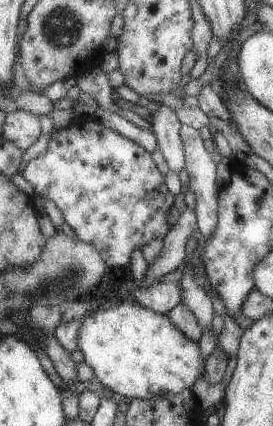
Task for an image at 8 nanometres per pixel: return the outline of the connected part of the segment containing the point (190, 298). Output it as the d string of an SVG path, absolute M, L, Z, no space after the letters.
M190 263L184 271L184 276L178 282L181 287L181 301L194 313L197 321L206 330L210 326L213 314L209 295L205 293L192 278Z

